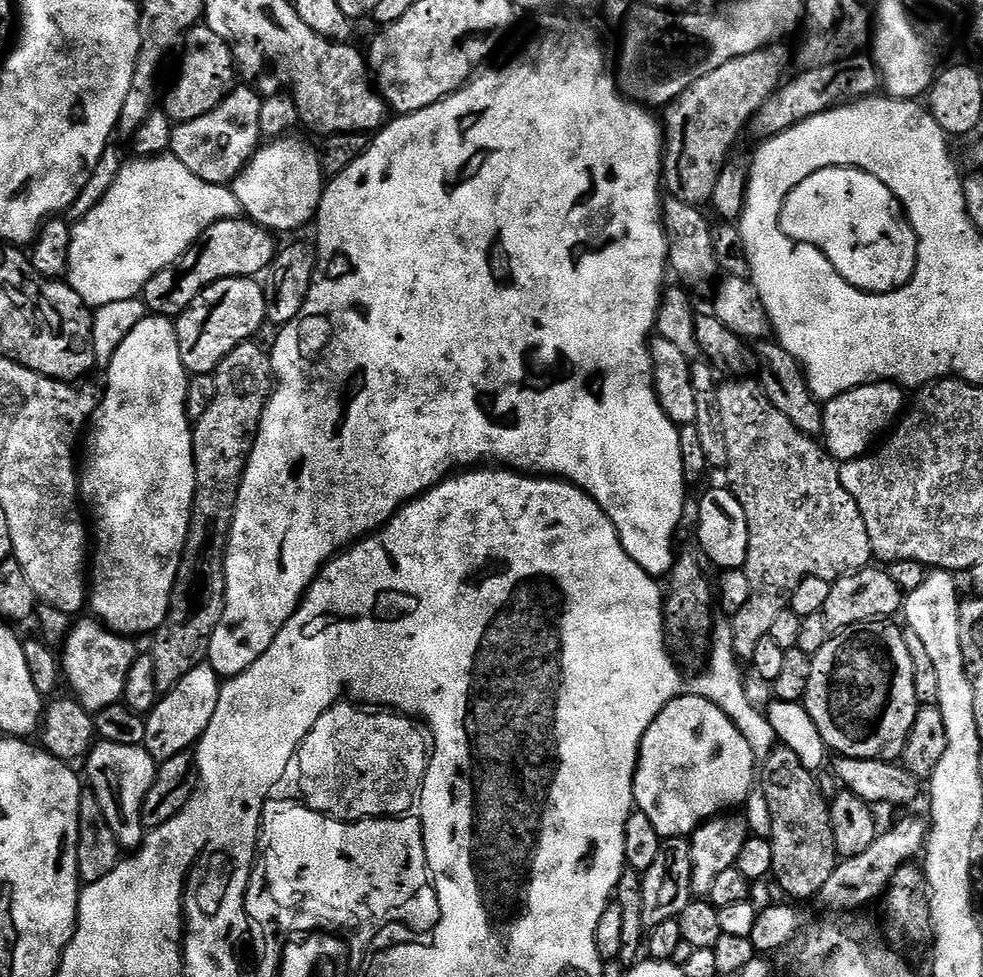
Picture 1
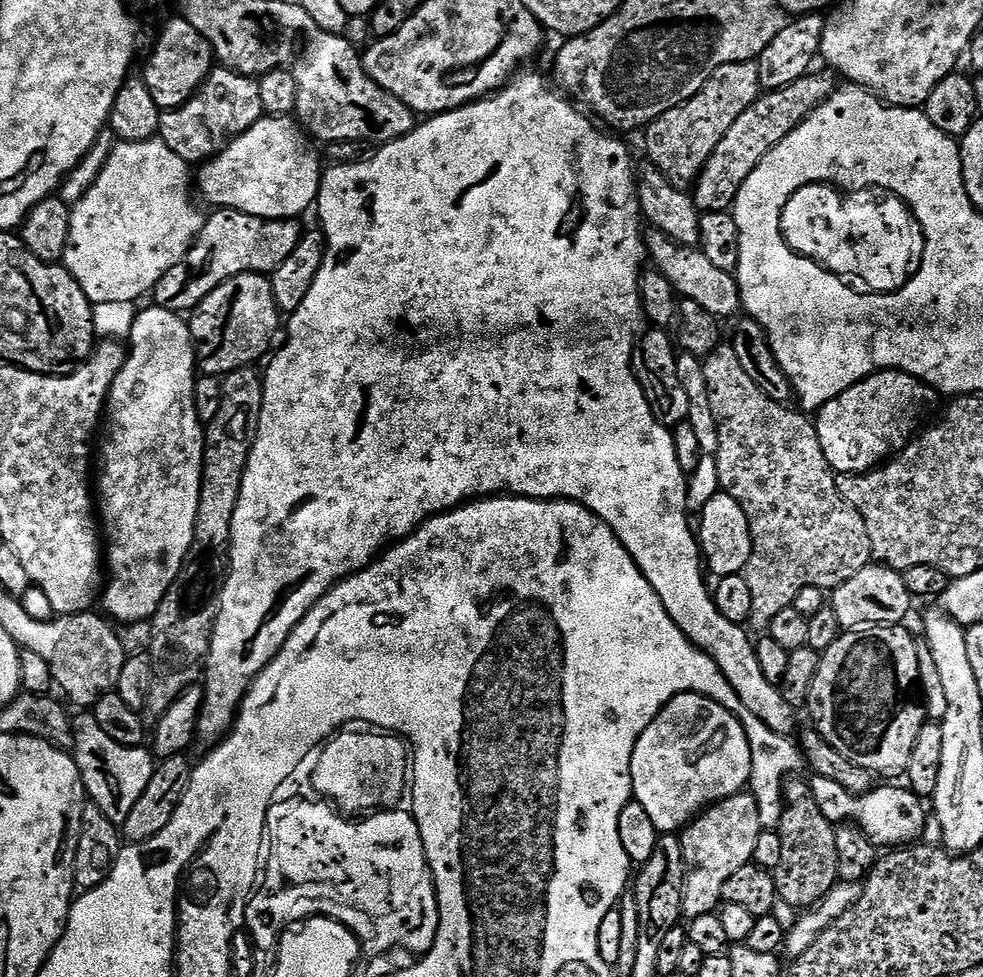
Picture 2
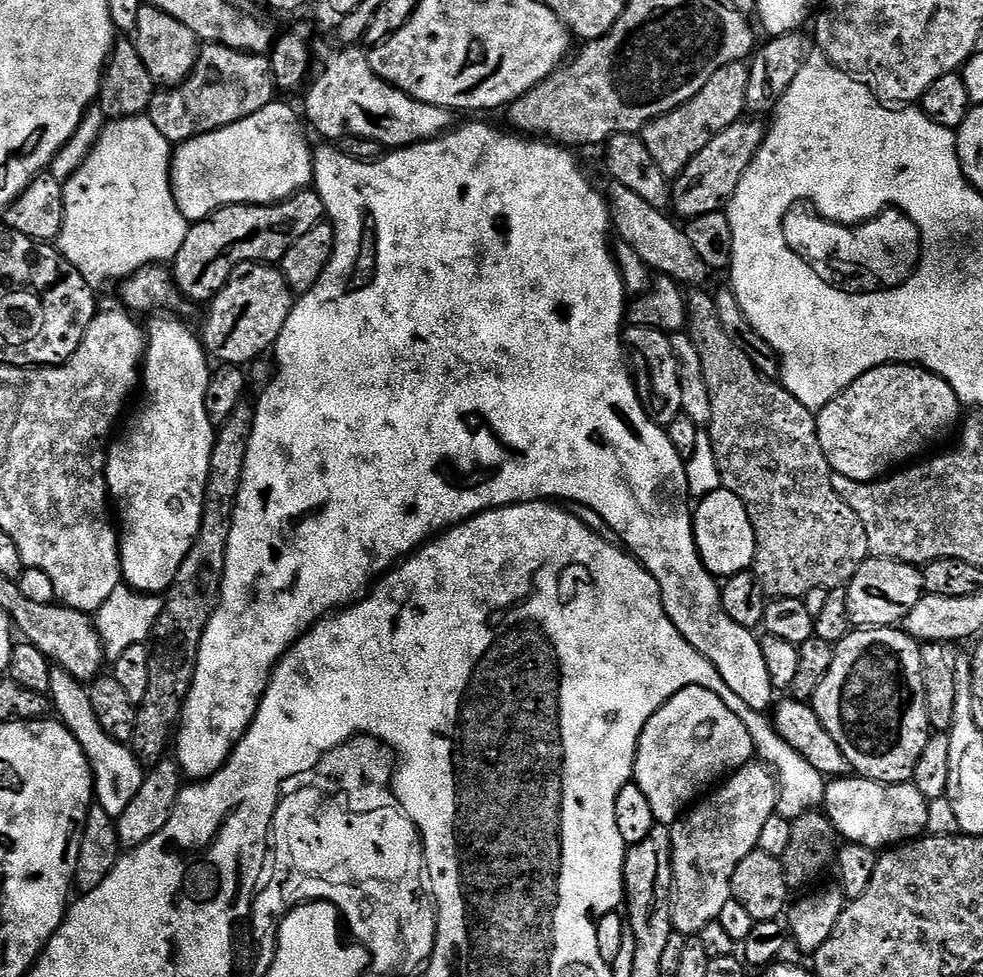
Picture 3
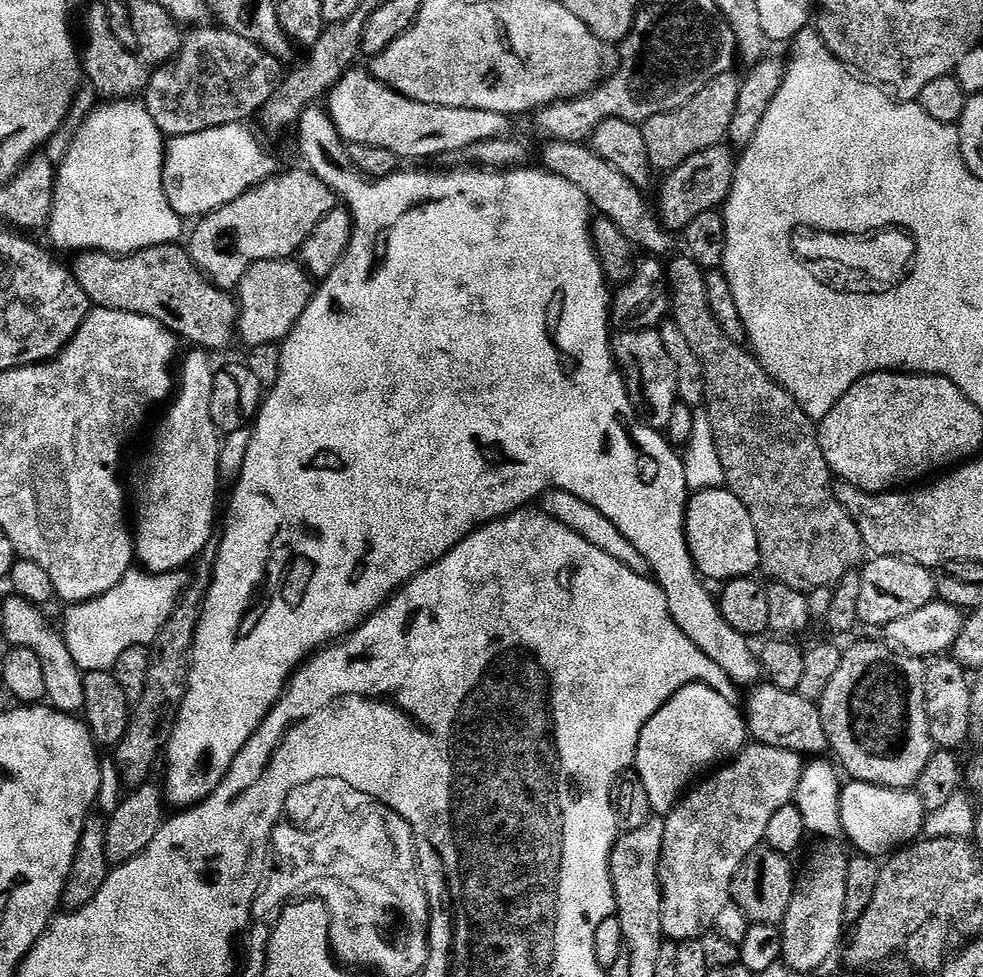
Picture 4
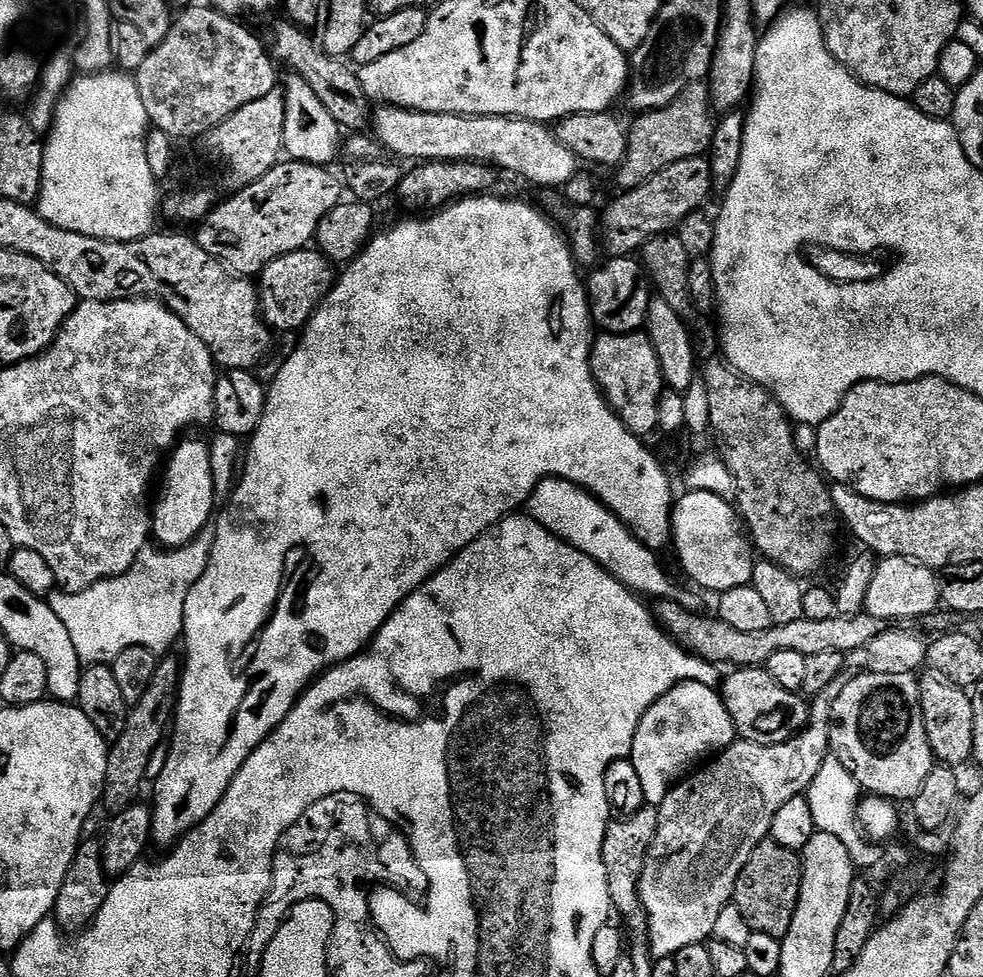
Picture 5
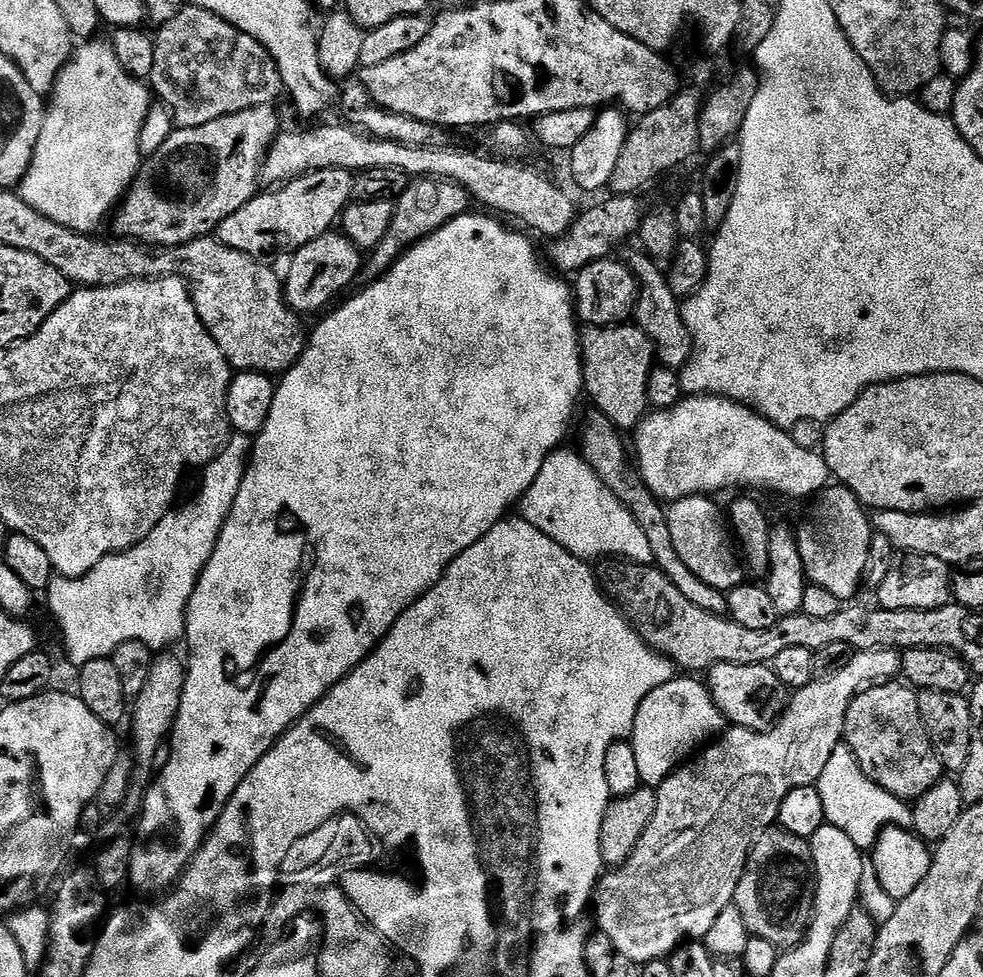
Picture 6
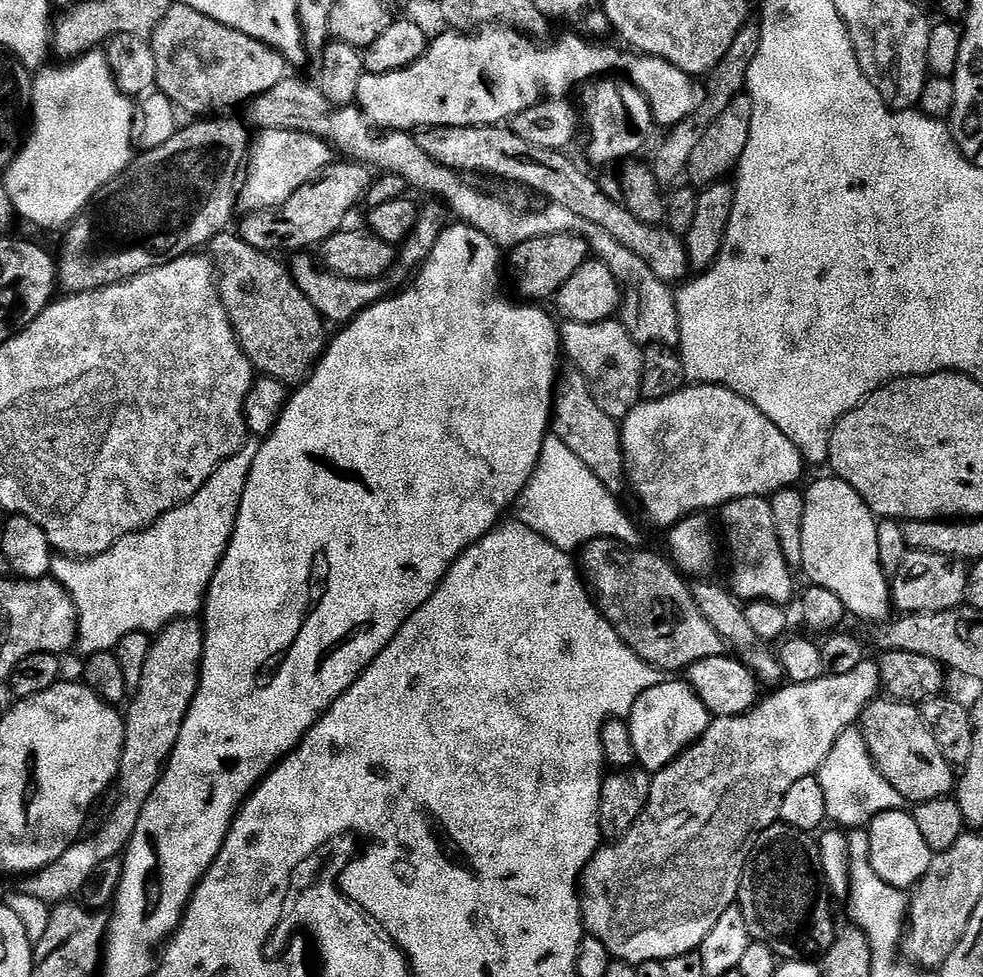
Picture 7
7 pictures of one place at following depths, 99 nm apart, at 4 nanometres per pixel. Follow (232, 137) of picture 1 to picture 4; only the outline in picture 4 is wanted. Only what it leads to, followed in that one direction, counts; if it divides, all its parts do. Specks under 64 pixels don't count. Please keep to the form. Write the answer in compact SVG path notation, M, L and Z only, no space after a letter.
M196 26L185 35L180 52L169 64L161 64L151 73L148 88L142 93L142 102L150 110L150 118L165 137L198 134L207 128L244 124L255 117L270 102L270 94L280 85L282 79L281 61L276 60L266 50L246 42L242 34L234 34L223 26L208 28Z

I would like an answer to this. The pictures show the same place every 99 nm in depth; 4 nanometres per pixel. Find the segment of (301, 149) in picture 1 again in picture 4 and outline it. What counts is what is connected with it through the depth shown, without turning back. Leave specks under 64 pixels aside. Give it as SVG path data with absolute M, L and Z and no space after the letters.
M244 124L207 128L198 134L174 136L165 143L163 160L163 190L171 209L183 219L203 218L227 202L232 202L248 189L277 173L276 160L262 146L257 136Z

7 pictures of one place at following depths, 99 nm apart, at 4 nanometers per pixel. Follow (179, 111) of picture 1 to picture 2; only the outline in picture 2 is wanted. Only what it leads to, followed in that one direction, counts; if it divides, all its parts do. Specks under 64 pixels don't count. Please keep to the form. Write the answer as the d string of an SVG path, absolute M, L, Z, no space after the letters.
M183 18L175 19L165 22L142 74L142 81L161 110L182 107L203 86L204 79L212 73L214 67L210 42L206 42L206 38L202 38L202 34L198 34L190 22Z

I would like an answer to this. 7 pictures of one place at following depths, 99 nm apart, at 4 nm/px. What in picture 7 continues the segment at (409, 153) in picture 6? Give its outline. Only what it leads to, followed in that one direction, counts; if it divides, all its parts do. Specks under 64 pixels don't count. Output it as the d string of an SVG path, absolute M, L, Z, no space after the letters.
M273 128L257 131L254 139L251 141L250 151L246 157L248 177L245 180L243 177L242 183L238 188L239 211L247 214L250 212L261 212L267 208L281 208L286 202L286 198L290 198L290 194L294 194L294 190L306 186L306 182L316 179L320 173L326 171L333 163L334 149L324 140L314 138L310 134L302 134L294 130L274 130Z

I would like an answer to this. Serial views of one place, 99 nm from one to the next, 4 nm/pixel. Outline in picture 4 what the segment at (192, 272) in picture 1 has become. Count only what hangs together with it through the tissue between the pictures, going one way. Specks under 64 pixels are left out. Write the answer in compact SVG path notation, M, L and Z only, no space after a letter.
M299 166L293 172L281 171L264 180L252 189L246 190L240 197L232 202L227 202L220 209L216 209L203 217L197 223L196 229L191 232L186 240L186 247L192 261L201 272L207 274L212 283L225 290L239 289L240 279L246 274L251 264L257 264L263 260L287 260L295 257L301 246L310 238L314 226L330 214L338 206L338 197L332 193L330 186L322 182L322 178L308 171L307 167Z

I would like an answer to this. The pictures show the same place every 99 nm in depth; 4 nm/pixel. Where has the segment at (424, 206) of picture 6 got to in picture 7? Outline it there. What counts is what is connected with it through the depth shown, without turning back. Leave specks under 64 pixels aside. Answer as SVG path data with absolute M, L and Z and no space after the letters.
M428 203L432 204L419 209L416 223L412 225L412 232L406 243L399 249L392 271L383 279L347 280L325 270L313 257L312 261L308 254L296 254L291 257L290 271L298 290L302 290L302 294L306 294L306 298L310 298L310 302L320 311L320 315L324 317L325 321L332 323L333 320L336 326L343 326L349 320L353 320L359 312L366 311L379 300L385 300L387 296L391 296L397 290L407 288L411 284L412 277L419 272L426 258L430 256L430 250L434 250L434 246L440 242L440 237L445 235L450 224L450 213L443 203Z

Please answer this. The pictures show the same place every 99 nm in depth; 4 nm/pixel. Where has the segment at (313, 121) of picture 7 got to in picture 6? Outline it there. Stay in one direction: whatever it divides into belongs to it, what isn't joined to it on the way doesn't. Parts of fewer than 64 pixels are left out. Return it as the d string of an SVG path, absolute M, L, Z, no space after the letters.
M635 251L626 256L629 270L636 275L636 280L640 283L634 323L652 339L652 347L658 353L659 363L663 367L683 369L684 363L688 361L692 353L693 343L690 330L686 330L681 301L674 294L672 287L668 285L665 269L657 261L652 260L647 252Z

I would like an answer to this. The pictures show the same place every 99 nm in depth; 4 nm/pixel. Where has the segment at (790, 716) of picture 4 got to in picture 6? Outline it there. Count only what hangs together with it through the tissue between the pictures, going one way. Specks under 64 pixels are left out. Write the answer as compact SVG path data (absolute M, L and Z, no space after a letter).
M734 662L715 664L706 673L706 687L712 696L714 706L723 714L729 725L749 728L755 732L766 732L775 726L784 715L790 699L789 689L778 682L778 674L767 664L738 666Z

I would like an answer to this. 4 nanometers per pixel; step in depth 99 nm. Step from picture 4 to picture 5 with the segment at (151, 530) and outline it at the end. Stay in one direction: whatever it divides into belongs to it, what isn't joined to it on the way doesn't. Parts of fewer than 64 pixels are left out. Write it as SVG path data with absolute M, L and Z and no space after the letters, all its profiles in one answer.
M181 439L167 457L166 467L162 472L164 485L160 488L160 497L157 500L155 497L152 508L152 536L157 545L169 550L189 544L203 528L213 523L214 513L217 511L218 493L212 473L209 441L188 439Z

